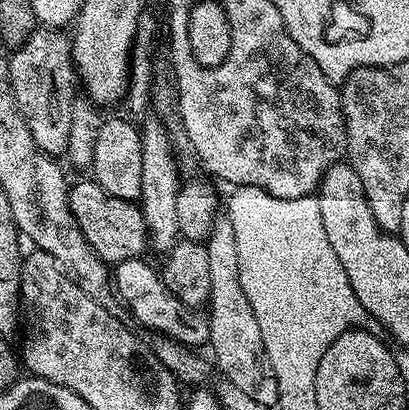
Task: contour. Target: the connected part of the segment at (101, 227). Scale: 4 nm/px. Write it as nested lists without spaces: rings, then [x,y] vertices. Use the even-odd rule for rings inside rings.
[[[91,178],[73,183],[68,189],[68,205],[90,246],[104,259],[104,263],[115,266],[127,260],[138,260],[150,248],[150,233],[146,218],[139,203],[114,198]]]

